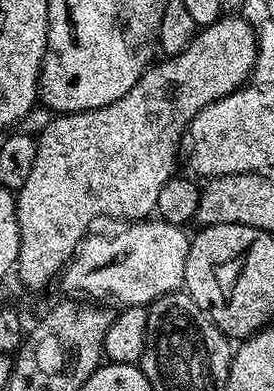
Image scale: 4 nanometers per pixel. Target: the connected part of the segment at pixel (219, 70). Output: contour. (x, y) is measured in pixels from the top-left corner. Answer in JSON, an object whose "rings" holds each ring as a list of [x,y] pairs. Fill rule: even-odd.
{"rings":[[[223,16],[217,22],[213,22],[210,26],[203,26],[195,34],[192,44],[188,44],[188,48],[184,48],[184,52],[179,54],[171,54],[163,57],[161,60],[155,61],[140,76],[140,80],[136,80],[136,84],[132,84],[132,88],[128,88],[128,92],[124,92],[124,96],[120,96],[120,100],[116,100],[112,104],[108,104],[104,108],[96,108],[95,110],[84,110],[80,114],[64,114],[61,116],[51,117],[48,128],[44,128],[42,134],[38,135],[36,141],[36,160],[32,163],[32,172],[28,176],[28,180],[24,180],[24,188],[16,191],[16,220],[20,228],[20,248],[18,249],[18,260],[16,263],[16,278],[23,282],[30,290],[42,290],[50,281],[57,279],[61,275],[65,265],[70,261],[70,257],[76,252],[78,245],[82,243],[82,239],[91,233],[93,224],[97,218],[122,218],[118,220],[146,220],[151,217],[158,209],[158,201],[160,200],[160,188],[164,188],[164,184],[172,177],[175,177],[178,166],[178,149],[183,149],[184,135],[190,129],[190,122],[204,108],[208,108],[208,104],[212,104],[216,100],[220,100],[224,96],[228,96],[232,92],[242,89],[247,85],[248,79],[254,72],[254,61],[256,60],[256,52],[258,51],[258,35],[255,27],[250,27],[250,22],[246,18],[234,18],[238,16]]]}

